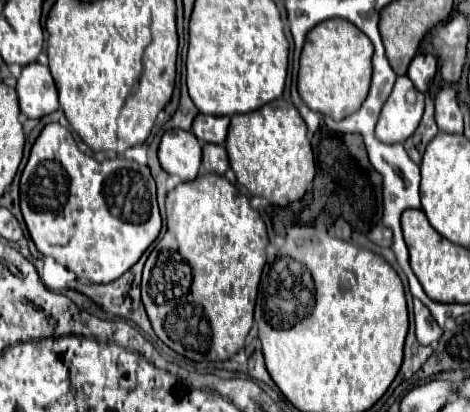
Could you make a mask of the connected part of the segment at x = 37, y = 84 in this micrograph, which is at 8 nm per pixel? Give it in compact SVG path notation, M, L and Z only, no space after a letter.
M30 63L22 67L16 83L20 113L30 119L40 119L58 109L58 95L48 67Z

